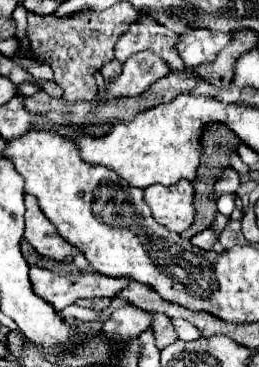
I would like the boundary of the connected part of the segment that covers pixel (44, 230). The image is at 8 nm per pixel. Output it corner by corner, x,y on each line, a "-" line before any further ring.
26,194
24,204
26,204
24,238
28,240
28,244
38,254
54,258
54,260
62,260
62,258
70,256
70,260
80,270
86,270
88,264
86,264
86,258
82,256
82,252
78,252
78,248
70,248
70,244
66,244
62,240
62,236
58,236
58,232
50,224
50,220
46,220
46,216
42,216
42,210
38,208
38,200
34,196

